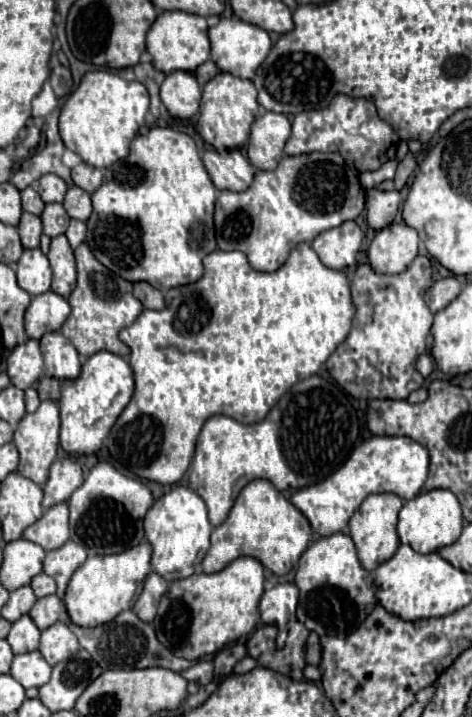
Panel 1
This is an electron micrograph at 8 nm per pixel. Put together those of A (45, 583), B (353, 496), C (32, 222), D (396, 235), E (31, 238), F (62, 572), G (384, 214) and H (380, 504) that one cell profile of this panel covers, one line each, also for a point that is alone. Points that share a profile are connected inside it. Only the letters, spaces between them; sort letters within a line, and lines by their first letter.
A
B
C E
D
F
G
H

